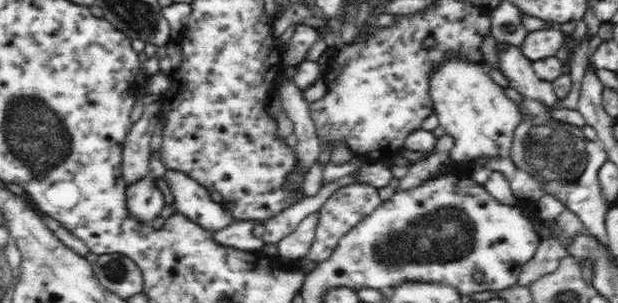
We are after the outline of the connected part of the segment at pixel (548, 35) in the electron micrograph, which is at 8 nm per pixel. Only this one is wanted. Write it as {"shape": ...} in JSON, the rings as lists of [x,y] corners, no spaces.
{"shape":[[[545,28],[545,30],[528,32],[520,49],[529,60],[538,61],[553,57],[564,40],[565,35],[560,29]]]}

